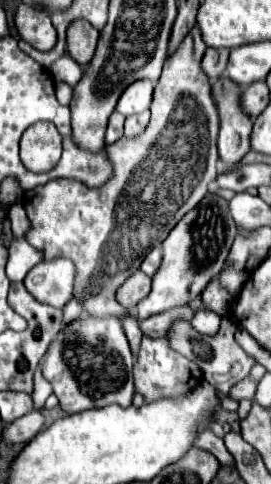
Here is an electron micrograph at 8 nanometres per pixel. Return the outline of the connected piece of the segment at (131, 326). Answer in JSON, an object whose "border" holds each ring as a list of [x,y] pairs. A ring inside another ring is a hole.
{"border":[[[126,314],[122,318],[124,318],[124,332],[128,336],[130,348],[132,348],[132,352],[138,352],[138,344],[140,344],[140,338],[142,338],[142,330],[140,330],[140,326],[138,326],[138,322],[136,322],[134,316],[128,316]]]}

